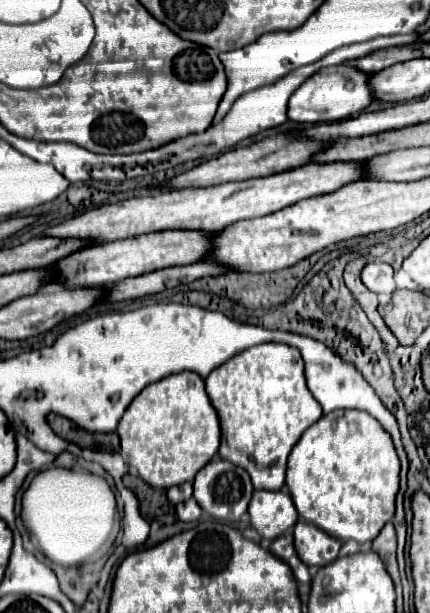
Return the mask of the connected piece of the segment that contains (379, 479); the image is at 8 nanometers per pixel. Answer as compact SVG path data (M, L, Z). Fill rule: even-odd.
M337 409L323 415L313 427L301 435L299 443L293 447L287 463L287 487L299 515L321 527L325 533L341 541L373 541L381 527L389 523L395 515L395 497L399 493L399 471L401 463L393 447L391 435L365 411Z

